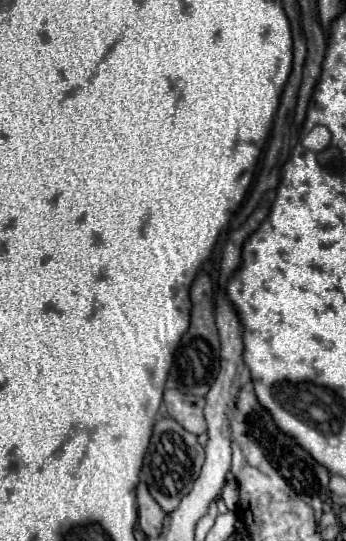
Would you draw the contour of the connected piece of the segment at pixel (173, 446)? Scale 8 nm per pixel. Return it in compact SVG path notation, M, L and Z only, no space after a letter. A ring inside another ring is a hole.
M162 418L156 422L154 434L144 458L142 474L146 478L150 494L162 506L164 512L172 512L180 504L180 500L190 492L194 480L198 478L202 462L204 462L204 448L198 444L194 434L186 432L172 418Z

